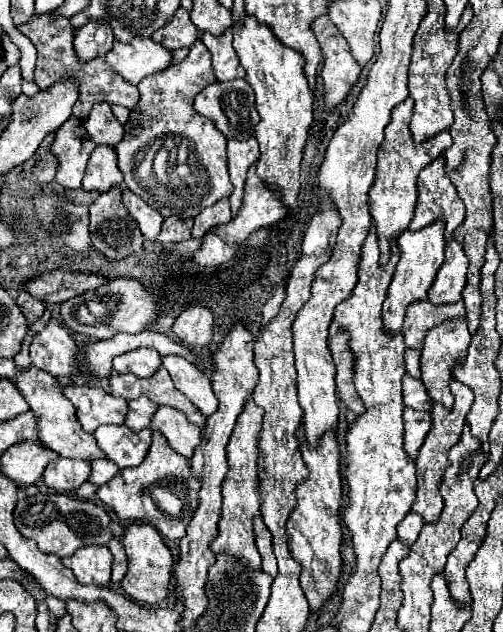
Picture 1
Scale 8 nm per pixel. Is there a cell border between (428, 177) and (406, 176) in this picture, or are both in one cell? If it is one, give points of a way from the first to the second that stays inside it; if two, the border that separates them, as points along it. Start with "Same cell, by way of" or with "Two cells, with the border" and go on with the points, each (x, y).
Two cells, with the border (408, 229), (416, 208), (418, 173), (424, 167), (427, 167), (428, 163), (434, 161), (436, 157), (443, 156)

